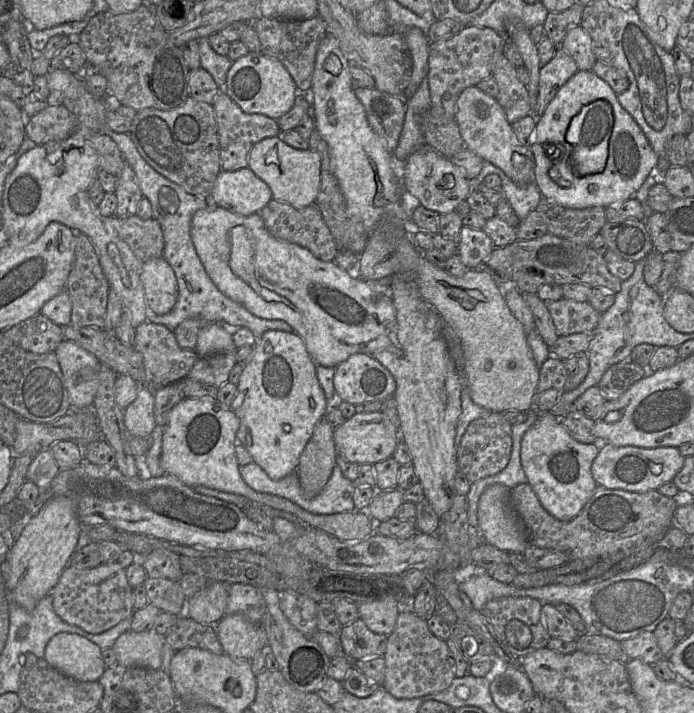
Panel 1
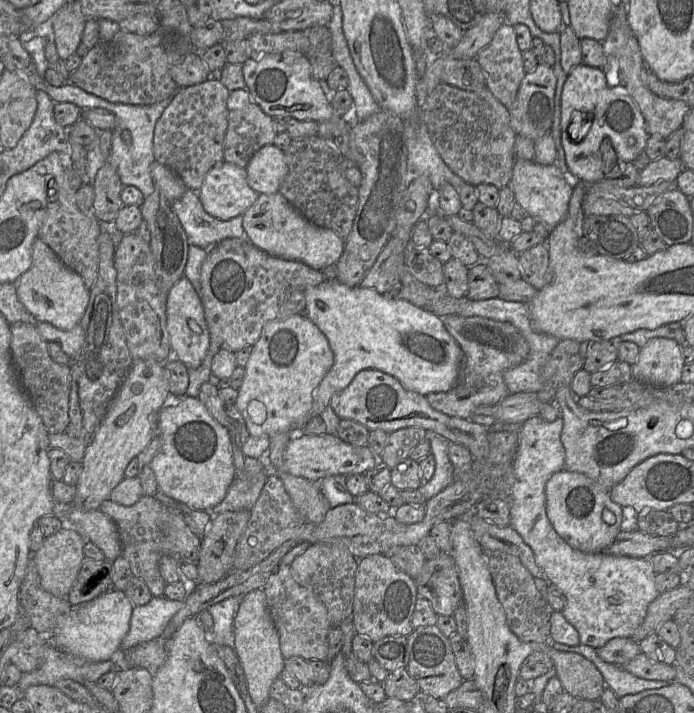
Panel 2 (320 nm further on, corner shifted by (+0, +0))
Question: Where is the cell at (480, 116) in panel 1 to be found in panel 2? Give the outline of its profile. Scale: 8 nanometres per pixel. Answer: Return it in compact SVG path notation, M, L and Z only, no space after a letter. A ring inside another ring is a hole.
M515 158L508 186L514 192L515 201L530 216L539 219L548 228L554 228L565 218L573 192L573 180L565 175L556 164L541 165L535 161Z

